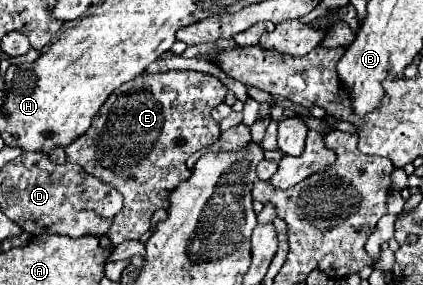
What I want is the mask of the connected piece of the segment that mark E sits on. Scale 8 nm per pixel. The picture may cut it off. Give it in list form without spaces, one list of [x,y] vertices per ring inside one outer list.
[[[166,71],[166,73],[142,73],[134,77],[132,81],[124,83],[114,91],[98,115],[94,117],[94,123],[90,129],[74,139],[64,151],[66,159],[70,163],[80,165],[84,171],[90,171],[98,179],[114,185],[126,199],[126,207],[120,211],[120,215],[114,219],[114,225],[108,231],[108,237],[114,245],[128,241],[128,239],[140,239],[144,233],[150,231],[150,219],[152,213],[160,207],[166,207],[168,193],[182,183],[182,179],[188,179],[190,171],[186,167],[186,159],[200,151],[202,147],[208,147],[218,139],[220,129],[218,123],[210,117],[210,111],[224,101],[228,89],[212,75],[198,73],[198,71]]]

